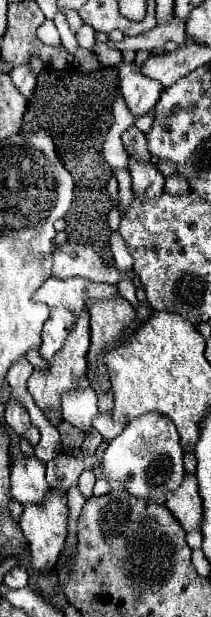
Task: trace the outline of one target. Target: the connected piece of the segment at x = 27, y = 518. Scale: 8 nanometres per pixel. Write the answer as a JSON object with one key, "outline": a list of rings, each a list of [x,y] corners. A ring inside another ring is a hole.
{"outline":[[[49,489],[43,503],[39,503],[39,505],[25,503],[23,505],[23,515],[19,519],[19,525],[25,533],[27,543],[29,543],[31,565],[37,571],[45,571],[45,569],[55,567],[55,563],[59,559],[59,553],[63,549],[65,537],[67,537],[67,517],[69,517],[69,509],[67,509],[67,493],[65,491]]]}

